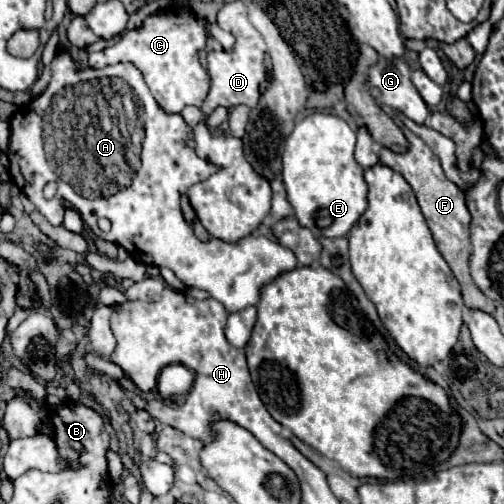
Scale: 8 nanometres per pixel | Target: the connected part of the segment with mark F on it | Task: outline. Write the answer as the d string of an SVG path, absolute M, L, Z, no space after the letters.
M403 124L399 126L409 142L409 148L401 154L389 150L389 148L381 148L379 152L379 160L381 164L389 166L391 170L399 172L407 182L409 186L413 188L413 194L421 206L421 212L427 220L427 226L433 234L433 240L435 240L435 246L437 250L441 252L441 256L445 258L445 262L451 266L459 286L461 286L461 296L463 296L463 302L467 308L479 308L483 312L489 312L493 314L495 312L495 304L493 300L489 300L477 286L475 282L471 280L469 276L469 266L467 266L467 258L471 254L471 244L469 244L469 212L467 212L467 206L465 206L465 194L463 190L459 190L449 178L445 178L445 172L437 160L437 156L429 150L429 146L425 146L425 142L421 142L421 138L417 138L417 134L413 134L409 128L405 128Z

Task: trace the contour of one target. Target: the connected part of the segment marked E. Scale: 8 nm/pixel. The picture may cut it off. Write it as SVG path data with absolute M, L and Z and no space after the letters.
M321 112L309 114L301 122L297 122L295 130L289 134L285 142L281 176L285 182L287 198L295 210L295 218L301 222L301 226L309 228L315 238L347 236L367 208L367 184L363 180L363 168L355 162L353 154L355 154L355 132L351 130L351 126L343 118Z

